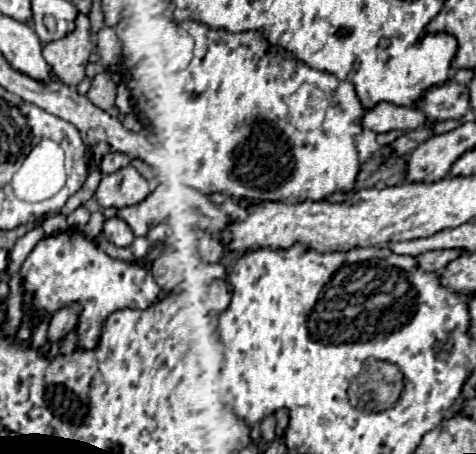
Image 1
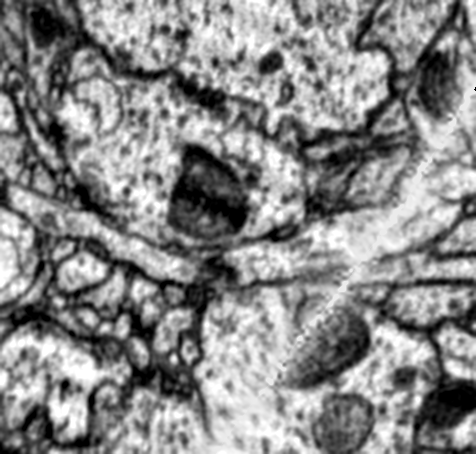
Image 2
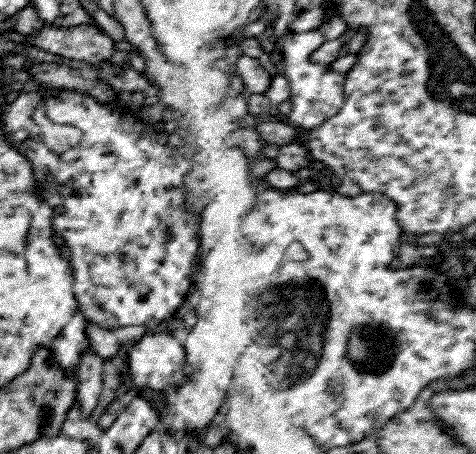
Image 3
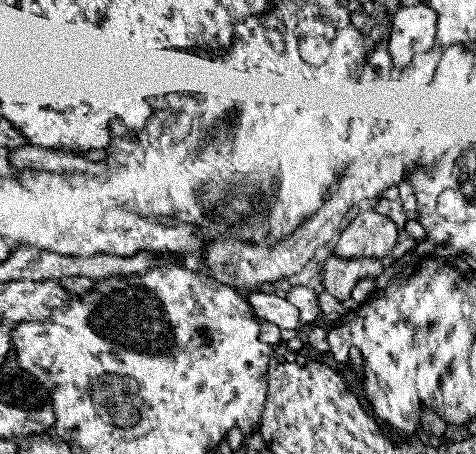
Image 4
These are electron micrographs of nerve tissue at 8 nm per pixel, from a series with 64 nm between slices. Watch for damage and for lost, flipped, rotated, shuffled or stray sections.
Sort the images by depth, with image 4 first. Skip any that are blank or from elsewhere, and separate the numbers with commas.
4, 2, 1, 3

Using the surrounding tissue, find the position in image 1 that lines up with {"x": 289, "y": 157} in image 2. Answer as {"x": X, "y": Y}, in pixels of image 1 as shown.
{"x": 348, "y": 127}

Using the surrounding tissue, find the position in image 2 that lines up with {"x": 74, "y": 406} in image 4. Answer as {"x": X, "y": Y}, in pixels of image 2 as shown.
{"x": 388, "y": 430}

